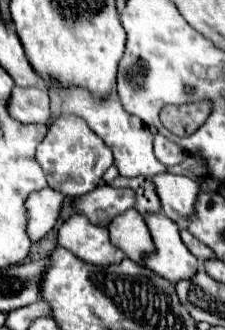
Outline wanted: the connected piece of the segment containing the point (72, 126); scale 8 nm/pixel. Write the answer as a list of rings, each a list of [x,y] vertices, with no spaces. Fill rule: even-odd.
[[[58,117],[44,137],[44,141],[36,149],[36,163],[44,169],[48,187],[54,191],[60,191],[66,197],[78,197],[84,193],[90,193],[102,183],[104,171],[112,165],[112,153],[104,145],[100,137],[94,135],[92,129],[86,127],[86,123],[76,117]]]

